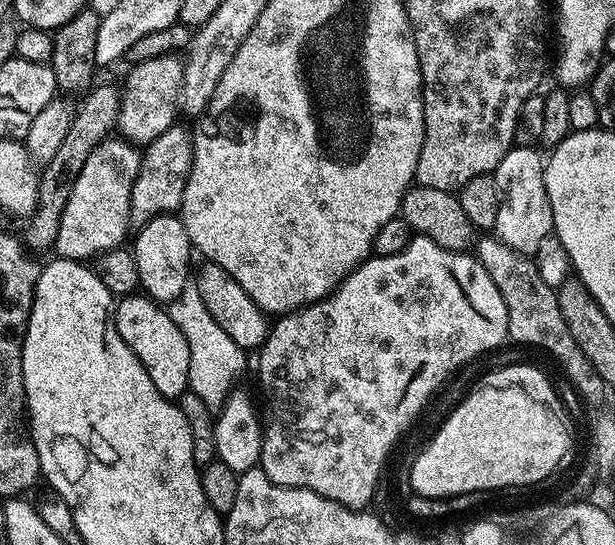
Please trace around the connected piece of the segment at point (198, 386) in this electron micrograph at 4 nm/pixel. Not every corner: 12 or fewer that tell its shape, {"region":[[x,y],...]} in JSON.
{"region":[[188,284],[166,307],[189,340],[189,389],[222,410],[248,355]]}

